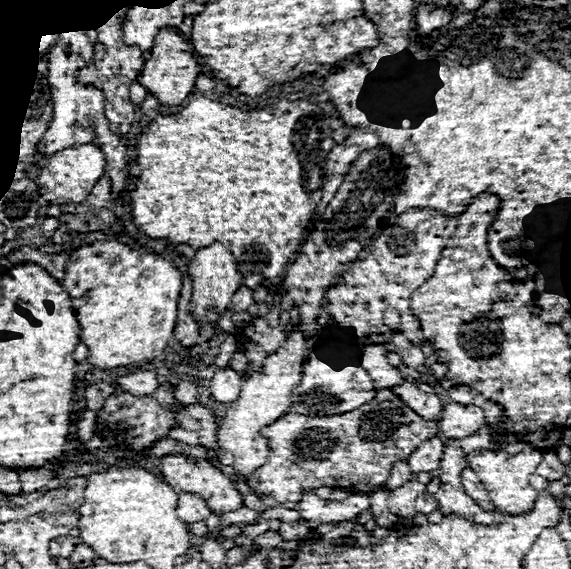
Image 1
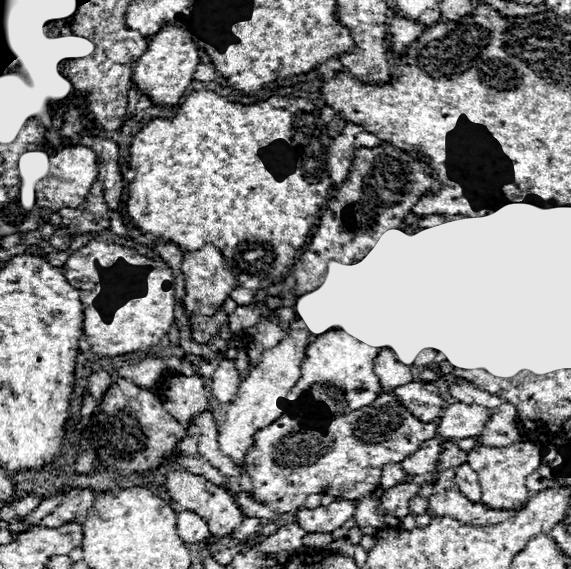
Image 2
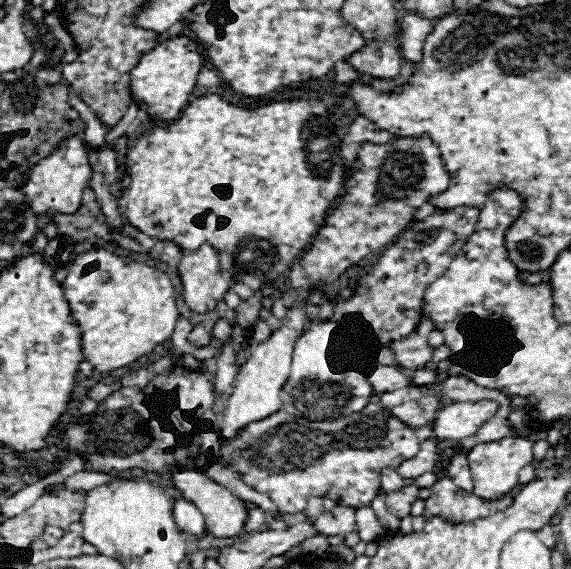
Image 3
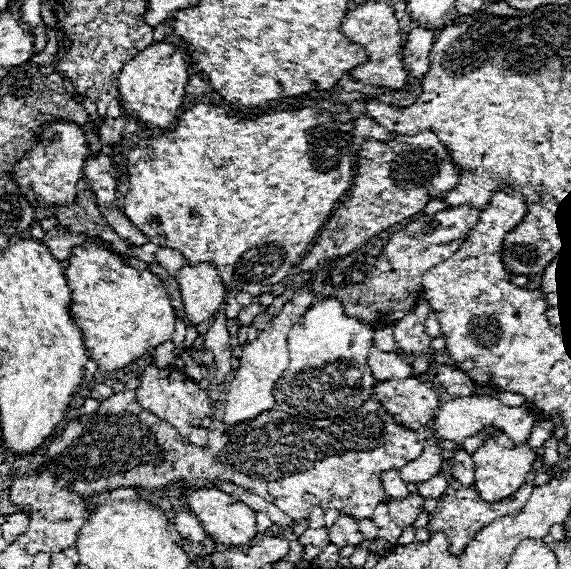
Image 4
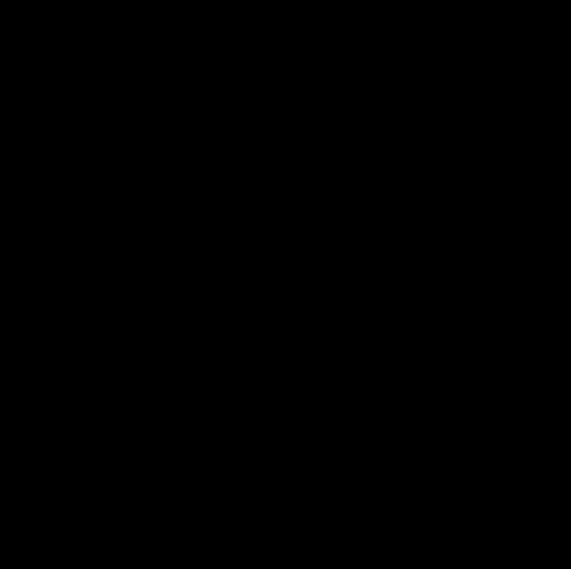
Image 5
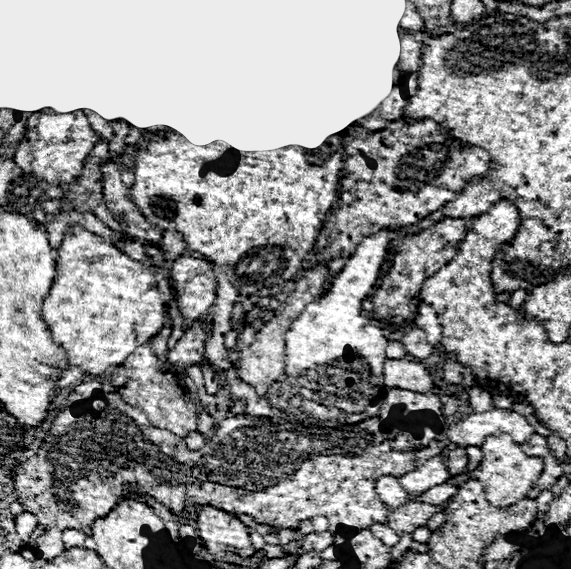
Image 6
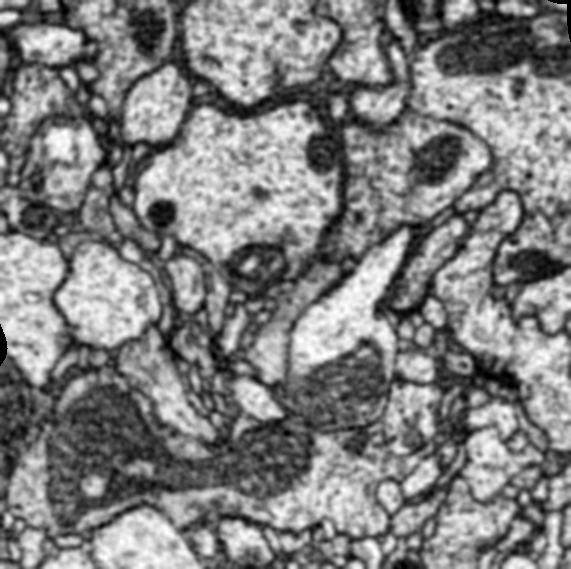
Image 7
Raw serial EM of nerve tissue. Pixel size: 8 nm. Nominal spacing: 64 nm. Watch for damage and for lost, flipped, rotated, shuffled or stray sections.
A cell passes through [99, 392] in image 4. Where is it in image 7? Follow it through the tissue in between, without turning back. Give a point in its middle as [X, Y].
[100, 357]

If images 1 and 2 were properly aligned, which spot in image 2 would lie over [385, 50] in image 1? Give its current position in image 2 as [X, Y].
[363, 56]

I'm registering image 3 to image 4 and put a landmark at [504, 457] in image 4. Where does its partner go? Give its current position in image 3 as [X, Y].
[501, 455]

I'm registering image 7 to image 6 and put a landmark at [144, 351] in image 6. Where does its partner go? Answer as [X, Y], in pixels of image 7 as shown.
[148, 335]

